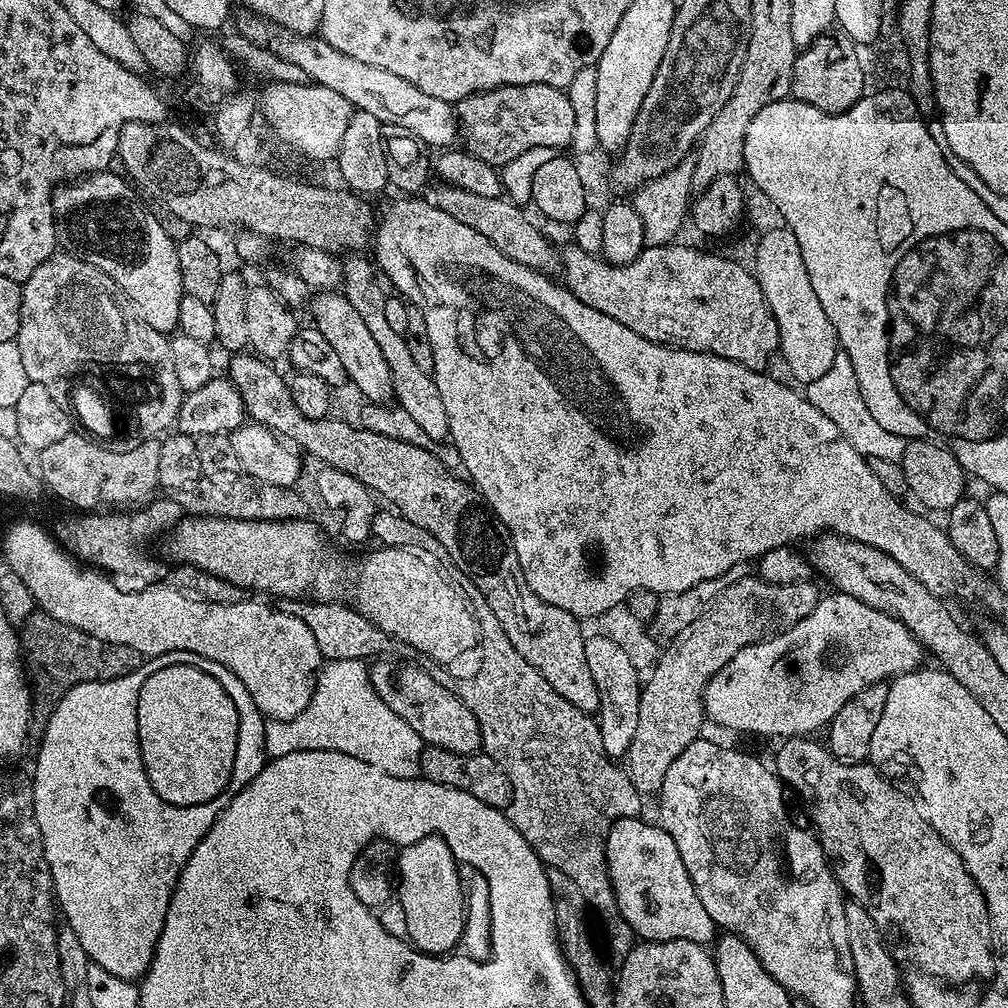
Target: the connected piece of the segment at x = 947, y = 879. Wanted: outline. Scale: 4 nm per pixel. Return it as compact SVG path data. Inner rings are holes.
M788 738L783 741L784 744L776 752L776 764L774 763L774 771L781 781L789 789L792 788L798 795L804 799L804 804L808 807L808 812L812 815L812 820L816 823L814 827L815 835L820 841L824 855L828 857L829 865L832 872L836 875L837 882L840 883L841 889L855 903L860 904L864 908L870 909L874 922L880 929L887 929L887 924L892 928L897 928L904 935L904 944L908 947L908 956L917 964L919 971L926 976L935 976L937 980L943 980L945 984L953 986L968 986L971 980L988 980L993 979L996 972L997 957L994 955L994 933L992 923L990 922L990 914L986 906L986 898L982 894L982 890L974 882L974 878L966 870L966 866L962 862L962 858L958 858L958 854L952 847L943 840L938 834L938 830L934 830L934 826L930 826L930 822L924 817L924 813L917 801L912 800L904 792L899 792L886 777L883 776L879 767L873 766L868 762L859 764L849 764L839 760L837 756L832 755L823 743L815 744L812 738ZM872 864L872 868L876 871L876 897L872 900L872 872L868 867Z

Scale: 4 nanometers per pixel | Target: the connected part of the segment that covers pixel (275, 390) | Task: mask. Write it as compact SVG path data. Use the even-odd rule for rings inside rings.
M236 354L229 360L232 361L228 364L228 372L226 372L227 379L231 380L232 385L242 394L245 413L247 413L255 423L275 432L278 437L283 438L289 445L295 446L301 453L306 454L306 452L309 452L314 459L321 460L321 465L337 468L340 472L345 472L354 478L358 478L358 482L362 482L367 488L374 490L375 495L379 497L381 501L383 501L382 499L389 500L389 502L393 504L389 505L391 505L399 515L406 517L410 522L414 522L414 526L422 526L422 530L429 532L430 535L444 547L448 555L448 560L451 561L451 563L456 563L457 569L455 571L461 576L470 578L470 582L474 582L474 586L478 586L482 598L486 598L486 606L490 606L490 610L494 610L494 618L498 618L502 630L506 630L506 638L510 638L510 643L518 650L518 654L521 655L522 658L526 658L526 662L530 662L530 666L534 666L534 668L546 678L546 682L549 682L550 686L553 686L554 690L557 690L558 694L570 702L571 705L577 706L578 709L585 712L585 714L594 714L599 711L600 699L598 698L598 688L594 683L594 678L591 677L590 666L586 663L586 646L584 645L586 632L580 629L581 621L574 614L562 610L562 606L554 606L550 602L538 598L538 594L534 594L534 590L530 590L530 582L526 582L526 574L522 574L522 566L518 562L518 554L512 545L508 527L500 521L498 514L494 514L494 510L484 501L484 495L482 495L475 486L456 478L455 474L436 457L435 451L433 451L431 447L423 448L422 446L411 445L409 442L395 441L394 438L388 438L384 434L374 433L371 430L357 426L355 423L351 422L351 424L347 424L344 420L332 420L333 418L315 420L314 418L306 418L306 414L302 414L302 410L298 410L298 406L294 406L294 398L292 397L289 381L287 379L283 380L283 378L272 369L275 367L273 367L269 361L255 354Z

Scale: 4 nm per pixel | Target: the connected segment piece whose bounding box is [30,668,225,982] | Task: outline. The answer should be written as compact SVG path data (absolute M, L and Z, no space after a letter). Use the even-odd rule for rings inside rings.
M140 668L134 674L126 674L122 678L114 678L106 682L82 682L75 684L67 694L56 703L54 714L50 714L50 722L46 726L46 734L42 738L42 746L34 754L36 773L31 773L30 783L34 798L34 814L44 839L44 853L48 869L52 875L54 900L59 911L66 919L67 927L78 934L78 942L82 942L82 950L86 950L89 961L101 967L118 978L136 982L147 972L150 962L154 958L154 950L158 938L162 934L162 926L166 922L166 910L170 906L172 889L178 882L180 871L186 866L190 854L194 854L194 846L202 842L202 838L210 830L210 826L218 818L224 808L223 799L208 801L202 805L176 806L166 802L155 793L147 777L146 766L143 765L142 748L139 745L139 736L136 726L130 722L130 700L138 698L136 688L140 688Z

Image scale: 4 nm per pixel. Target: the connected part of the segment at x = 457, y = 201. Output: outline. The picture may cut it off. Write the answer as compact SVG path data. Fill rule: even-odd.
M441 183L439 187L434 196L434 203L446 210L450 218L470 226L470 230L478 230L478 234L482 234L486 242L498 246L498 250L502 250L506 258L527 268L533 268L536 272L552 274L557 271L558 248L540 233L539 226L524 213L525 209L521 205L513 204L503 195L498 198L482 198L479 194L470 194L466 190L455 188L453 184Z

